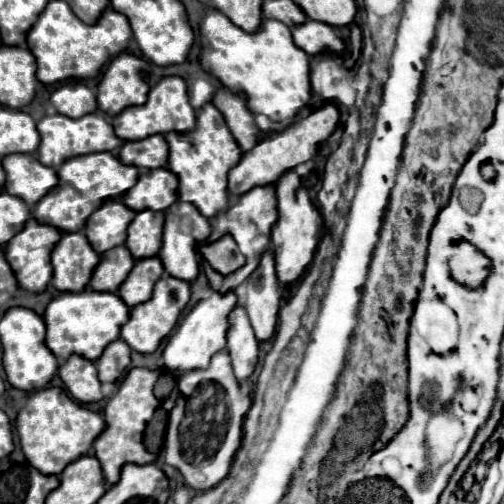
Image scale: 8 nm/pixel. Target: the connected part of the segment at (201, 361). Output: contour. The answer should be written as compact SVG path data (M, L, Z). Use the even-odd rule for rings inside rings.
M214 291L208 299L196 303L196 307L182 319L182 323L172 331L168 343L164 347L164 365L170 371L190 371L190 369L206 369L214 353L226 349L226 331L228 331L228 315L238 305L236 293L228 291L228 295L220 295Z

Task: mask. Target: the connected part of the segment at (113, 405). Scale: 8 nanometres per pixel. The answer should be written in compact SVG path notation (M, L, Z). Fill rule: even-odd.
M144 367L130 369L126 373L118 393L108 401L108 405L104 409L106 429L96 439L94 451L96 451L96 457L102 465L104 477L110 485L114 485L120 479L120 469L126 463L144 465L144 463L156 461L156 455L144 447L142 433L146 429L146 421L152 419L154 411L160 407L160 399L156 399L156 395L154 395L154 383L156 383L158 375L160 375L160 371L154 371L154 369L144 369Z

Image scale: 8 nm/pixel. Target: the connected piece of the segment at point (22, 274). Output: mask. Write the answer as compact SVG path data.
M28 219L24 231L20 231L18 235L14 235L8 245L6 245L6 259L20 283L22 289L32 291L32 293L40 293L46 289L46 285L52 279L52 263L50 263L50 253L52 247L60 241L60 231L56 231L56 227L48 227L44 223L36 223L36 219Z

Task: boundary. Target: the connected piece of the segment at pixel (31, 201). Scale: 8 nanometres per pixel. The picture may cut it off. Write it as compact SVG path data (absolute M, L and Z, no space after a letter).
M14 153L4 157L2 165L6 171L4 191L24 199L30 209L58 183L56 169L42 165L36 155Z

